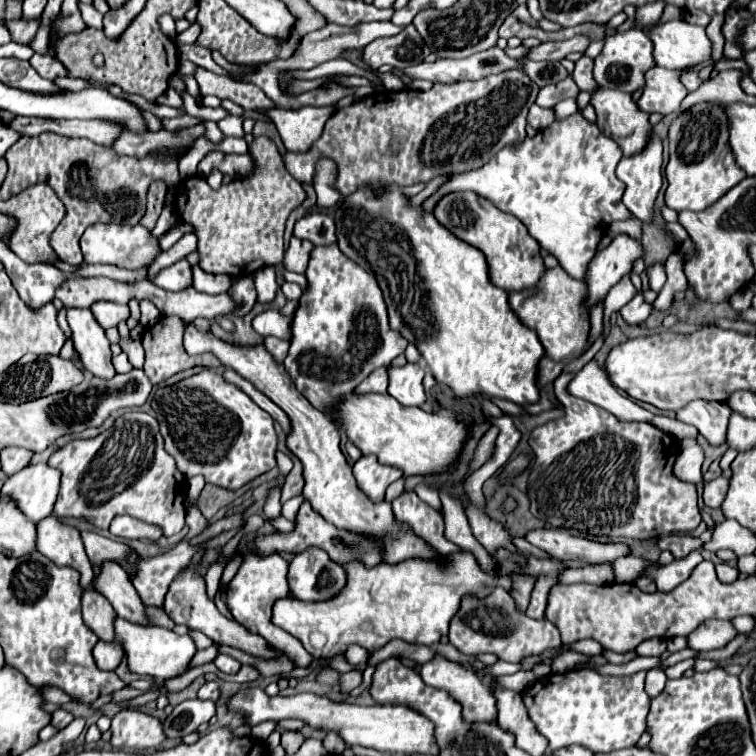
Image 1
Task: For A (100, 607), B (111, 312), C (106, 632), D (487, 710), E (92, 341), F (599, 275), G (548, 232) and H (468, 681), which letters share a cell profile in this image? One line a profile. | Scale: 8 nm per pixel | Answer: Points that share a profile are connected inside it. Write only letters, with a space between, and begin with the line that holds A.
A C
B
D H
E
F
G

